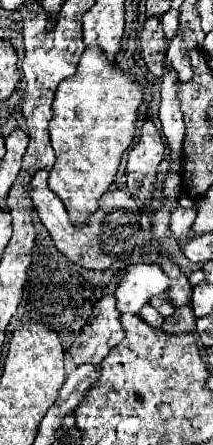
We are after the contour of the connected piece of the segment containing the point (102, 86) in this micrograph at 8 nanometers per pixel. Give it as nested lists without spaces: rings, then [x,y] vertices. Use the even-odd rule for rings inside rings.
[[[98,46],[86,48],[76,68],[76,74],[58,84],[56,98],[52,102],[54,118],[50,120],[50,128],[48,128],[50,144],[56,154],[56,164],[50,170],[48,184],[64,202],[72,224],[82,226],[86,218],[98,210],[100,196],[112,184],[122,154],[128,150],[128,146],[136,136],[136,120],[138,120],[138,108],[142,104],[142,96],[144,96],[144,88],[136,82],[136,78],[120,70],[114,62],[108,62],[106,54]]]

